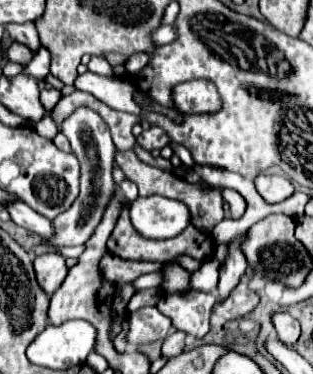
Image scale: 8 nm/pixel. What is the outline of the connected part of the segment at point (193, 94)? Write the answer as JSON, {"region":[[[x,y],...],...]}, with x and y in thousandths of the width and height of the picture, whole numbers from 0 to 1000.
{"region":[[[661,211],[597,217],[553,233],[553,286],[591,307],[687,302],[706,291],[706,259]]]}

